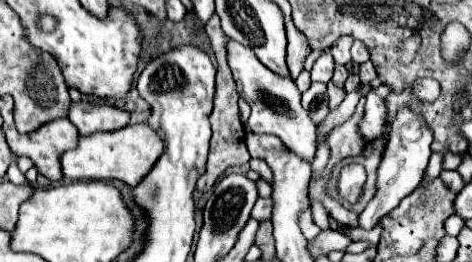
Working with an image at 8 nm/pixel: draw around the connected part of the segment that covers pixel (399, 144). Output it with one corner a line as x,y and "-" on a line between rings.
408,107
400,108
395,115
395,121
391,123
387,149
377,171
377,191
373,199
367,203
365,211
361,213
359,227
373,229
381,217
393,211
399,205
399,201
421,183
425,167
431,157
431,149
429,149
431,141
433,141
433,133
429,131
429,127
425,127
425,119
421,119
421,115
414,113

